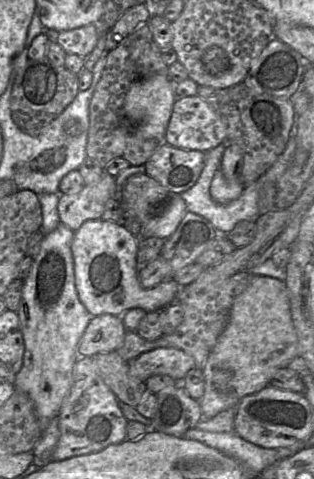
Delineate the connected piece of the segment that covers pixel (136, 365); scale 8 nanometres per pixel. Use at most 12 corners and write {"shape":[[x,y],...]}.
{"shape":[[172,347],[144,352],[128,363],[143,382],[168,375],[181,382],[196,368],[192,356]]}

